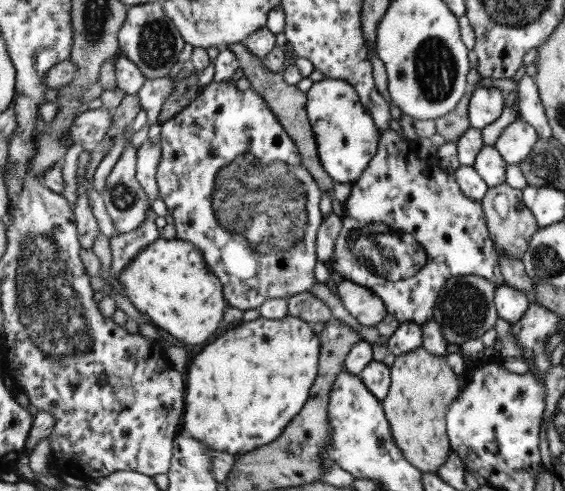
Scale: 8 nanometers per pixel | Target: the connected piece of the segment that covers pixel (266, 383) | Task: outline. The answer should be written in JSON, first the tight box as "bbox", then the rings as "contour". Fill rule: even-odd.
{"bbox":[182,315,322,456],"contour":[[[291,315],[275,320],[261,317],[242,324],[227,330],[193,358],[195,362],[186,371],[186,414],[182,427],[183,431],[207,447],[236,456],[255,452],[261,446],[278,441],[287,424],[299,412],[302,413],[301,408],[310,401],[313,382],[318,378],[322,352],[320,333],[302,318]]]}

